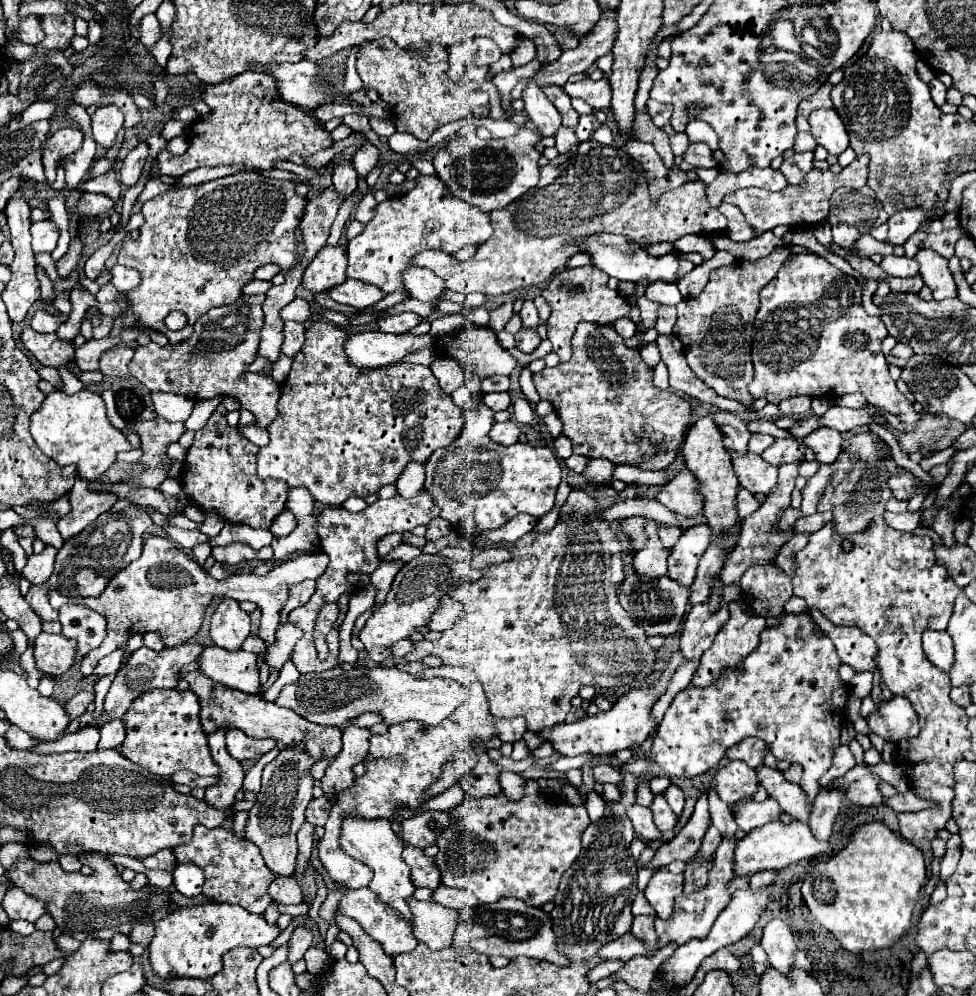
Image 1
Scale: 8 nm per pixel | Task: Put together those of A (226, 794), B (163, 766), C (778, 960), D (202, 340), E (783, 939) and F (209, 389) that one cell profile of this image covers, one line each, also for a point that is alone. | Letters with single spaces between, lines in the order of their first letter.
A
B
C E
D F

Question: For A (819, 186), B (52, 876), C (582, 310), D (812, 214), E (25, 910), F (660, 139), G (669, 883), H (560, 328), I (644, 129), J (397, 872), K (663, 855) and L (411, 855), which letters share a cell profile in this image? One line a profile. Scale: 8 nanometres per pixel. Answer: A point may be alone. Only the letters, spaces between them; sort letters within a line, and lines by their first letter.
A D
B
C H
E
F I
G
J
K
L

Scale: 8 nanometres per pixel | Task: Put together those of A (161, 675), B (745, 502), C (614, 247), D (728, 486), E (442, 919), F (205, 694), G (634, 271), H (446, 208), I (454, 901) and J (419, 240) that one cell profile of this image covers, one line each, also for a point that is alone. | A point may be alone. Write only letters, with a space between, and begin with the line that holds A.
A
B
C G
D
E
F
H J
I

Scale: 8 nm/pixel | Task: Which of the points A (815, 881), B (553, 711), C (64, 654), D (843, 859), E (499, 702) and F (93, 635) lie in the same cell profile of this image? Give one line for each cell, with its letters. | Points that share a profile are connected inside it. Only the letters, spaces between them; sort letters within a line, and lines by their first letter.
A D
B E
C
F

